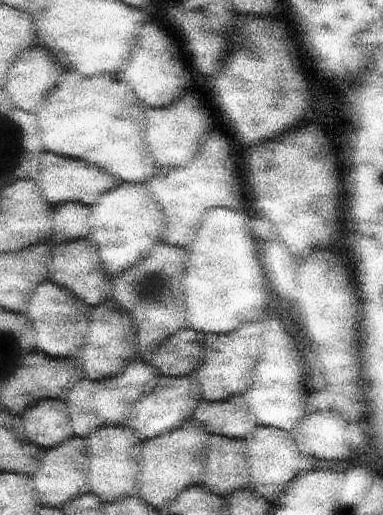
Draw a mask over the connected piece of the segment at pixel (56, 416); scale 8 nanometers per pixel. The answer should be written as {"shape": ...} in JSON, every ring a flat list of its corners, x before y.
{"shape":[[64,399,41,400,19,417,25,439,41,445,43,449,63,445,73,435,73,423,69,423,69,410]]}

